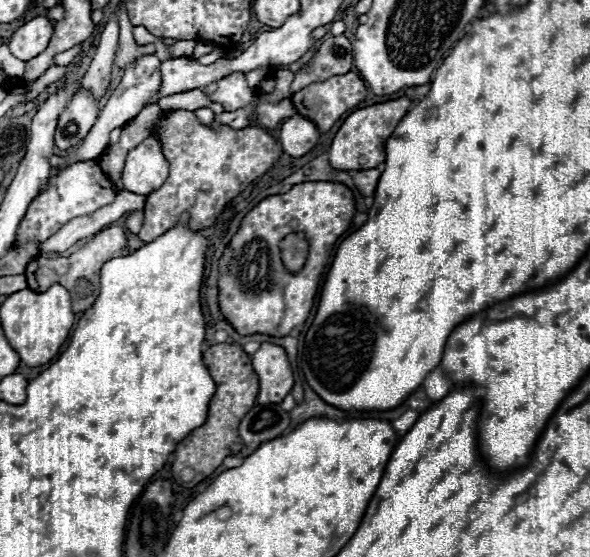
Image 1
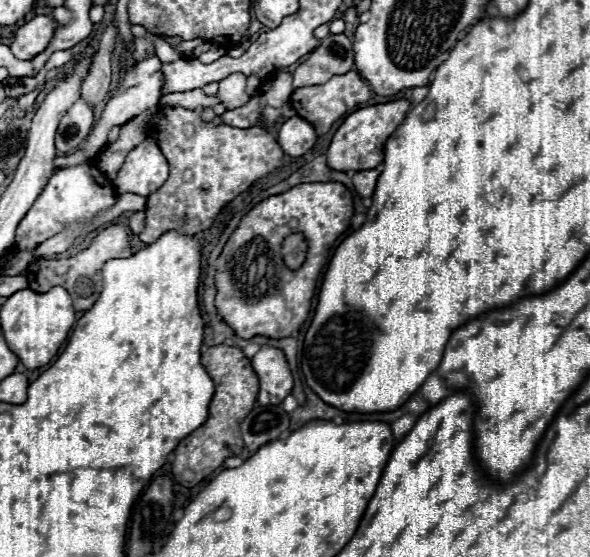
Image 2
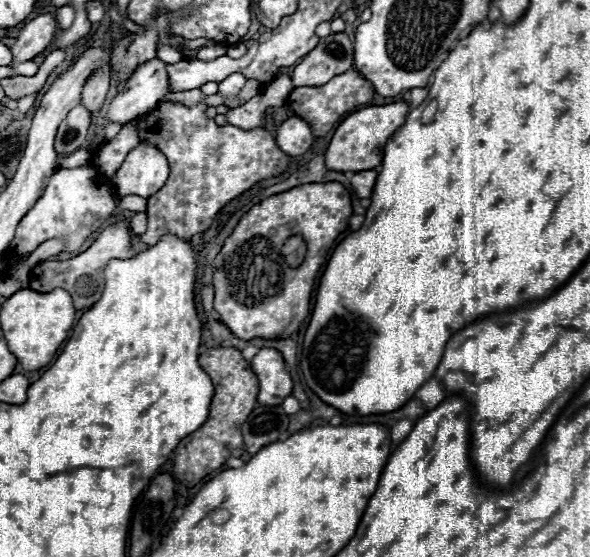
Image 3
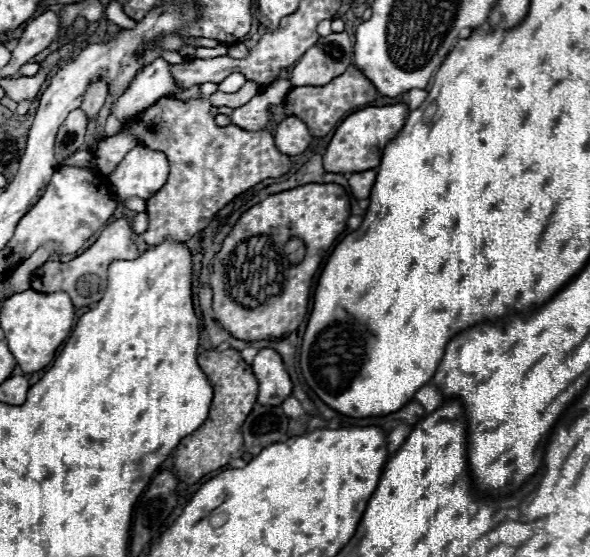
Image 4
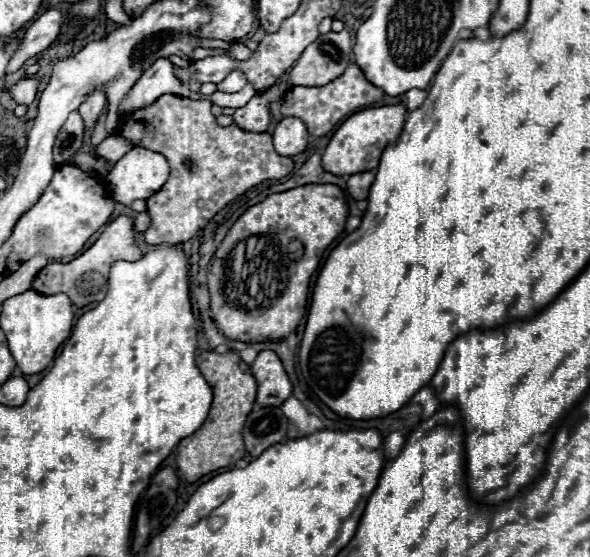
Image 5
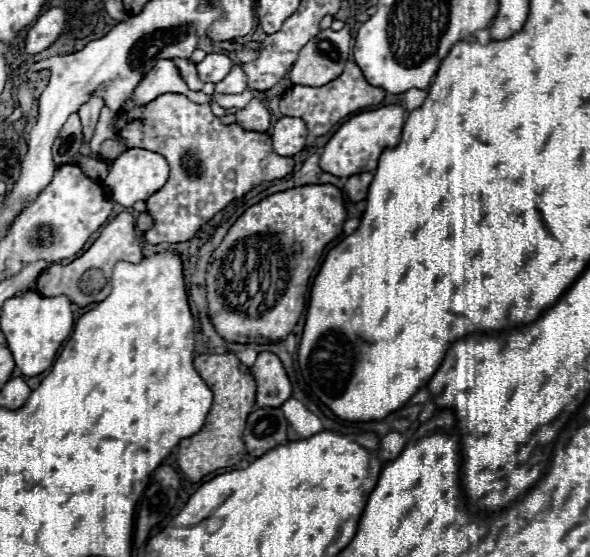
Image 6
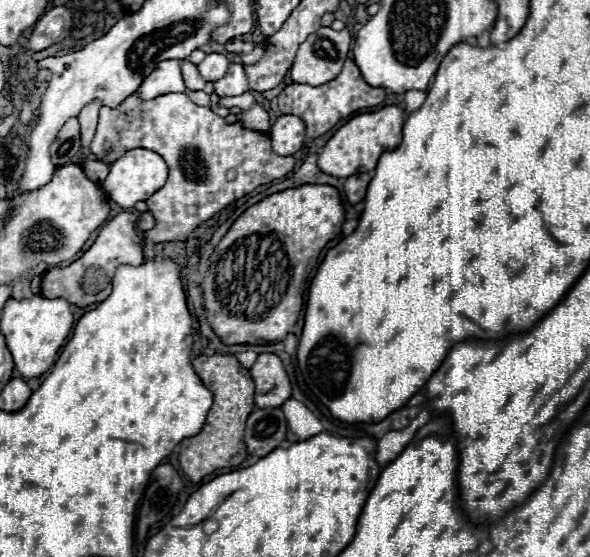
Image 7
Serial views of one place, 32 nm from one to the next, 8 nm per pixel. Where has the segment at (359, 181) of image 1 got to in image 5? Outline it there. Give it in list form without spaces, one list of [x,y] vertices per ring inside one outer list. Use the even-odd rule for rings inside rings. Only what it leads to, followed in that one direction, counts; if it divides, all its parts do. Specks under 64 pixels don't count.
[[[374,170],[370,172],[360,172],[360,174],[352,174],[350,180],[348,180],[348,192],[354,200],[366,200],[368,198],[368,192],[370,192],[370,186],[374,182]]]

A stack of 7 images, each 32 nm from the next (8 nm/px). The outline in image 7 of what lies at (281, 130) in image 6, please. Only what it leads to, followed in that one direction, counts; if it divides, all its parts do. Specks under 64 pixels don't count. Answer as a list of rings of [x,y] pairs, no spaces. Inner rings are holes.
[[[280,116],[270,128],[272,150],[280,156],[292,156],[304,146],[306,126],[298,116]]]

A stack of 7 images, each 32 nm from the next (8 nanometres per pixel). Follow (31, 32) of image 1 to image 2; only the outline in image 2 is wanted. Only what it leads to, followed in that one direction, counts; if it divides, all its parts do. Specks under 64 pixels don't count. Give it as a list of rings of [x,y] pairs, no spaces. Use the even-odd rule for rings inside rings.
[[[50,16],[32,18],[30,22],[26,22],[24,26],[20,26],[16,30],[14,42],[10,44],[12,54],[20,60],[32,60],[34,56],[38,56],[40,52],[46,50],[54,30],[56,30],[56,22]],[[22,42],[26,42],[28,48],[24,48]]]

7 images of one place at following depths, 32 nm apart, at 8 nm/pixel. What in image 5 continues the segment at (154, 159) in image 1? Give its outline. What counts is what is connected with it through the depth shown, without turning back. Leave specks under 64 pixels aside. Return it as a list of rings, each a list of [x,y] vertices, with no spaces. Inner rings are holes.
[[[132,148],[108,172],[106,184],[110,196],[128,206],[130,200],[146,200],[158,192],[168,178],[168,162],[160,152],[146,148]]]

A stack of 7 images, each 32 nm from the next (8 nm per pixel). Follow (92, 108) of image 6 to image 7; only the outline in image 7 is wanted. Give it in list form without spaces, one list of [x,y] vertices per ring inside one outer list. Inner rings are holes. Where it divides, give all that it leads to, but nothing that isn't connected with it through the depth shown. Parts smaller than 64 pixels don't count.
[[[92,100],[90,104],[86,104],[80,114],[78,114],[78,120],[80,120],[80,134],[82,134],[82,148],[88,148],[92,138],[94,138],[94,132],[96,132],[96,122],[98,122],[98,110],[102,108],[102,102],[100,100]]]

